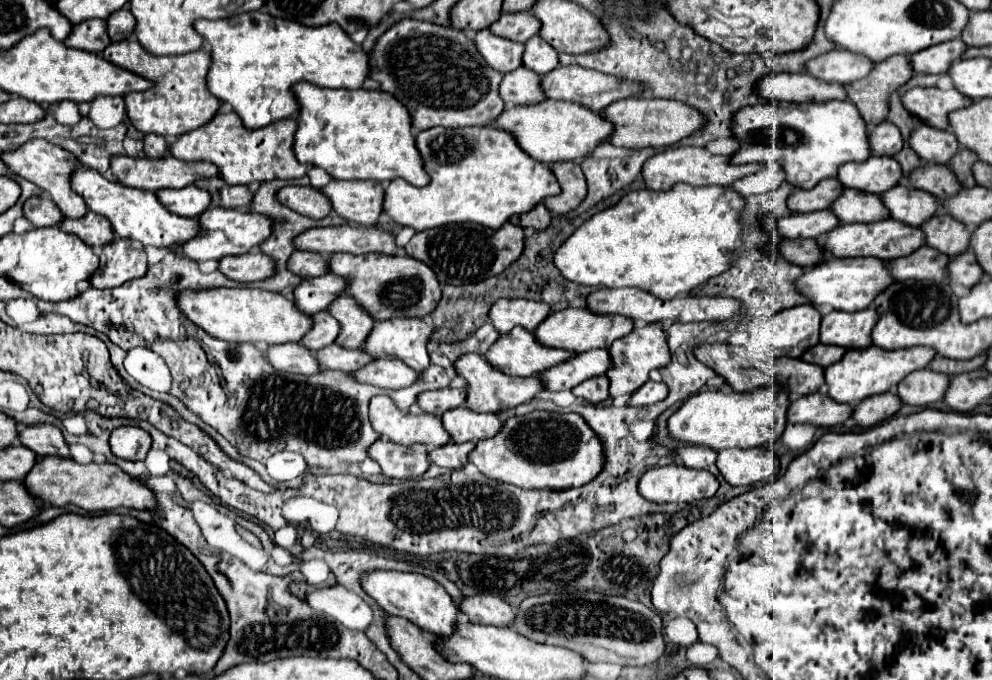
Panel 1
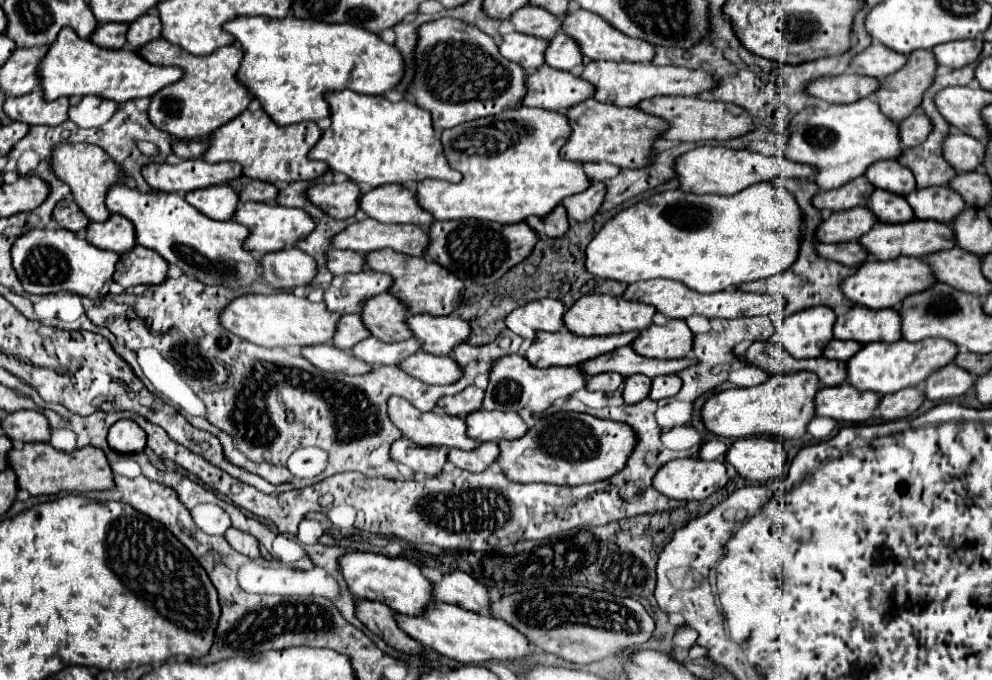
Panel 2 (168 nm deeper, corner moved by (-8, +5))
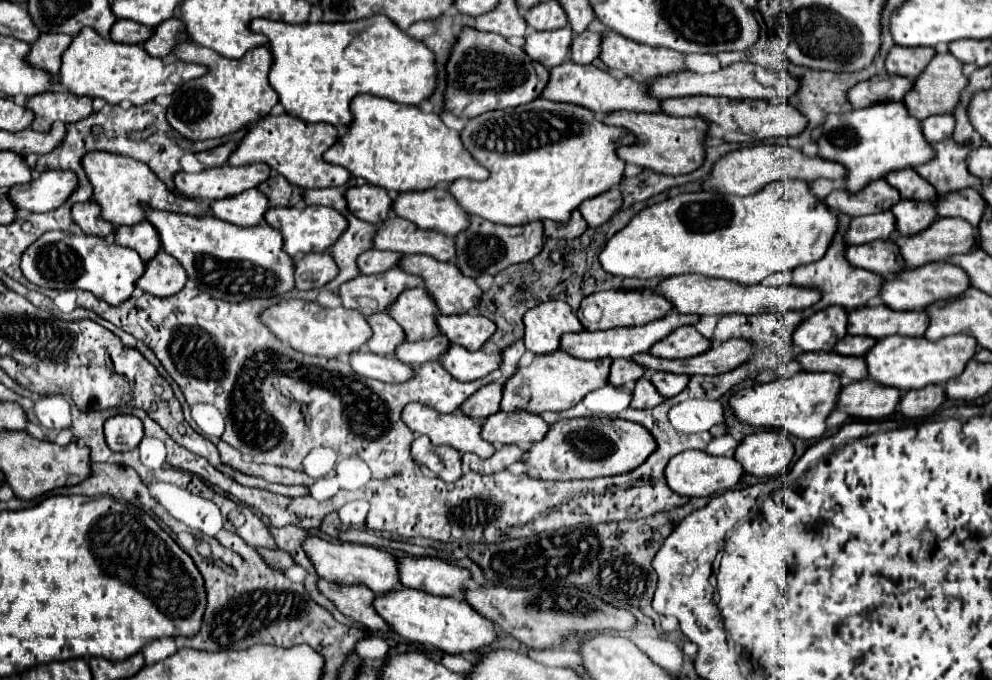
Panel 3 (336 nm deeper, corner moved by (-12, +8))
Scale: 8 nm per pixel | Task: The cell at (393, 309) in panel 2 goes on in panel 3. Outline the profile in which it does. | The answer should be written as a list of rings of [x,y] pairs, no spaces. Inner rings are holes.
[[[410,288],[398,296],[392,308],[388,308],[388,316],[394,316],[394,320],[404,328],[406,340],[428,340],[438,334],[434,310],[434,300],[424,288]]]

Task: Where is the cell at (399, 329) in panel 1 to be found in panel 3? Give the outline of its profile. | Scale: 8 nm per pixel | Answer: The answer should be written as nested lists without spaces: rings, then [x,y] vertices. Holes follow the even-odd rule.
[[[436,314],[436,326],[440,334],[448,336],[452,344],[460,344],[468,350],[478,350],[496,330],[492,320],[480,316],[480,314],[456,314],[456,316],[444,316]]]

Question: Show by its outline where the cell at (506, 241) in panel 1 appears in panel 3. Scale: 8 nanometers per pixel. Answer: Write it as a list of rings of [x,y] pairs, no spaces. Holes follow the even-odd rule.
[[[468,216],[470,226],[460,232],[454,242],[456,242],[456,256],[454,264],[462,270],[464,276],[478,278],[480,274],[492,274],[496,276],[504,268],[520,262],[532,260],[544,244],[544,226],[542,222],[532,222],[524,226],[504,226],[504,224],[494,224],[490,220],[484,220],[480,216]]]

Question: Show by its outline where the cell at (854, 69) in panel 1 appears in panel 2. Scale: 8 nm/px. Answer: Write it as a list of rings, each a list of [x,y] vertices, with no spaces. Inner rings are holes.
[[[872,43],[866,51],[854,57],[852,65],[858,67],[860,75],[870,75],[876,79],[884,79],[886,75],[892,75],[900,71],[908,61],[908,55],[900,55],[896,51],[890,51],[882,43]]]

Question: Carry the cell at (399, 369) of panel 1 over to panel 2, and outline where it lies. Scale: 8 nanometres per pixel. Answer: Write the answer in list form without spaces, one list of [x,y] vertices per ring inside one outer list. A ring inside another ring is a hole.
[[[424,351],[404,359],[400,367],[404,367],[404,371],[408,371],[412,377],[432,385],[450,385],[462,377],[462,367],[452,357],[438,357]]]

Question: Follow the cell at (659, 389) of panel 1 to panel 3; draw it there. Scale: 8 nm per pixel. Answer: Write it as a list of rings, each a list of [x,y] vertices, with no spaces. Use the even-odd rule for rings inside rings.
[[[654,372],[650,380],[660,394],[670,398],[670,396],[676,396],[678,392],[682,392],[690,378],[684,374],[680,376],[680,374],[670,374],[670,372]]]

